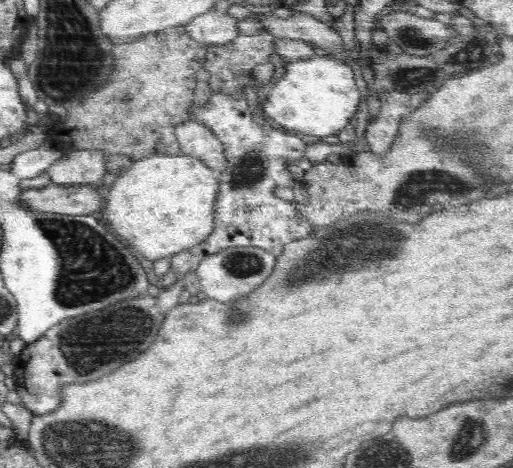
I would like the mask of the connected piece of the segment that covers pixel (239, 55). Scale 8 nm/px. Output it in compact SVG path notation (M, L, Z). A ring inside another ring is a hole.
M262 29L256 35L242 35L240 33L234 41L226 43L226 45L207 46L205 61L202 63L201 69L210 73L207 84L210 86L212 93L232 95L232 93L240 91L242 87L251 85L255 81L252 76L252 69L256 65L262 65L262 63L268 61L269 55L273 53L273 41L275 39L276 37L271 31Z

